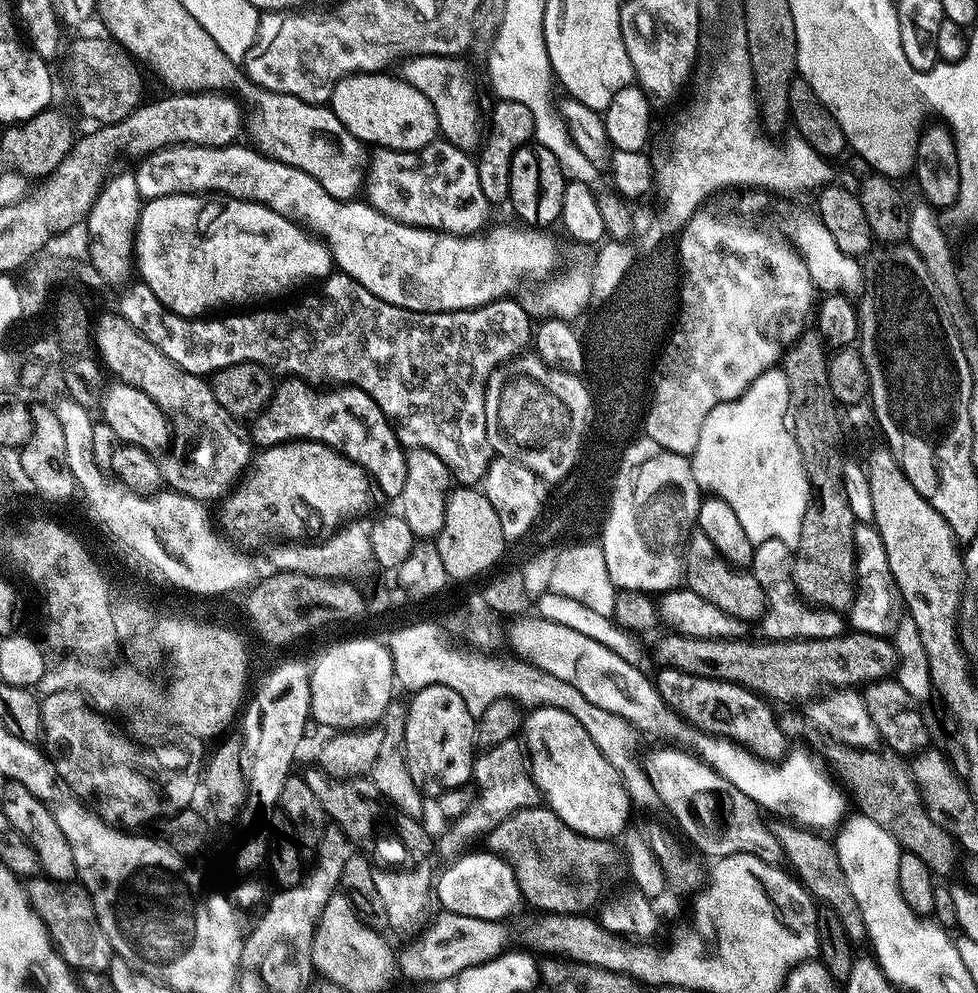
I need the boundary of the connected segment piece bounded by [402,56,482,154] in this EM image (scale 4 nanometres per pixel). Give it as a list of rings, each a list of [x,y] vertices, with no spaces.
[[[414,56],[403,61],[402,78],[422,90],[434,106],[438,122],[444,120],[444,126],[438,130],[439,135],[462,151],[472,154],[482,143],[482,120],[480,124],[480,100],[476,97],[476,84],[464,62],[454,56]]]

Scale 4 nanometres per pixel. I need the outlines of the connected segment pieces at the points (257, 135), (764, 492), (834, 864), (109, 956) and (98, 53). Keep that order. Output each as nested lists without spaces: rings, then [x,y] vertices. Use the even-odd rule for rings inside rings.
[[[279,92],[267,93],[266,99],[269,108],[260,108],[252,116],[251,147],[270,159],[310,174],[334,199],[353,199],[362,180],[361,169],[356,168],[362,146],[346,126],[342,126],[331,107],[301,100],[294,104],[292,97],[281,96]],[[292,107],[296,107],[296,116],[292,116]]]
[[[777,366],[762,373],[737,400],[722,402],[714,406],[710,414],[706,414],[706,422],[702,422],[702,430],[698,434],[698,446],[690,457],[694,478],[700,489],[717,496],[734,509],[738,523],[742,525],[742,530],[746,530],[746,535],[754,546],[771,539],[796,546],[812,494],[798,442],[792,436],[786,418],[790,396],[790,386],[783,367]]]
[[[791,827],[779,829],[778,832],[787,863],[792,863],[791,871],[811,896],[832,908],[834,914],[842,918],[842,926],[846,926],[846,934],[853,945],[863,945],[868,939],[866,922],[862,922],[862,910],[858,910],[858,902],[854,902],[854,894],[850,894],[850,882],[846,882],[846,874],[842,874],[835,843],[831,839],[823,840],[820,837],[823,835],[807,828]]]
[[[47,878],[27,881],[28,903],[44,923],[53,946],[69,968],[80,972],[107,972],[112,965],[114,953],[106,938],[106,930],[96,917],[92,896],[76,882],[57,882]]]
[[[84,36],[73,42],[72,92],[81,110],[90,119],[97,120],[97,125],[103,126],[124,120],[135,108],[140,107],[145,96],[144,80],[140,77],[141,65],[115,40],[100,36]]]

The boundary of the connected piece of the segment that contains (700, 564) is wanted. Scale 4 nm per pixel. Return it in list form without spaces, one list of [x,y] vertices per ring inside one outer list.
[[[698,530],[693,531],[686,545],[684,578],[686,587],[698,594],[698,598],[706,598],[706,602],[718,606],[718,610],[730,614],[736,620],[759,621],[769,607],[767,594],[758,584],[757,578],[752,576],[751,571],[727,564],[722,554],[716,552],[714,542],[710,542],[710,538],[706,538],[706,534]]]

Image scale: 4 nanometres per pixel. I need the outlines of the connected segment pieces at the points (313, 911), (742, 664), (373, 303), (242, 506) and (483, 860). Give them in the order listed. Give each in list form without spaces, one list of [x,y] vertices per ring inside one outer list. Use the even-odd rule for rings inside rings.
[[[339,826],[325,827],[320,838],[320,857],[317,858],[316,865],[313,868],[311,865],[304,879],[294,887],[276,890],[268,909],[253,926],[252,933],[250,931],[247,933],[242,961],[245,969],[249,968],[250,971],[256,972],[260,964],[266,963],[267,960],[288,960],[292,956],[288,948],[300,948],[296,952],[297,962],[304,964],[300,972],[304,976],[313,975],[311,946],[314,942],[316,924],[320,920],[326,902],[340,888],[340,875],[350,854],[350,841]]]
[[[848,630],[841,636],[825,640],[771,640],[754,644],[749,638],[722,640],[728,652],[728,672],[722,682],[741,684],[761,697],[781,700],[788,706],[791,700],[802,702],[813,695],[815,684],[832,686],[867,686],[895,673],[898,657],[891,639],[870,633]]]
[[[329,274],[323,277],[321,284],[324,285],[320,292],[304,296],[285,308],[264,308],[245,316],[208,320],[212,318],[174,314],[165,304],[158,302],[148,284],[136,282],[133,288],[123,289],[124,297],[118,311],[134,330],[138,330],[138,334],[158,346],[170,362],[195,376],[207,377],[231,364],[260,364],[273,373],[284,372],[280,374],[305,382],[341,380],[341,385],[361,388],[378,402],[382,414],[394,422],[396,436],[405,449],[430,450],[430,454],[438,454],[438,458],[446,462],[457,485],[479,485],[494,458],[492,444],[488,441],[490,408],[484,405],[484,391],[488,388],[488,379],[501,366],[521,355],[527,349],[524,347],[533,343],[534,323],[527,310],[513,298],[505,298],[463,312],[411,312],[390,302],[382,302],[382,298],[366,290],[366,286],[343,274]]]
[[[294,440],[286,444],[274,444],[271,448],[266,448],[255,453],[254,459],[250,464],[251,471],[260,472],[260,488],[256,484],[248,484],[244,488],[244,492],[233,491],[231,495],[223,501],[224,504],[224,516],[228,519],[228,528],[236,536],[252,536],[256,531],[259,530],[264,536],[278,536],[274,538],[292,538],[295,537],[295,532],[300,528],[300,512],[296,507],[299,506],[300,500],[309,508],[312,512],[317,512],[320,515],[320,520],[324,524],[336,524],[332,526],[340,526],[345,522],[352,520],[353,518],[363,517],[368,511],[368,503],[372,500],[372,492],[374,493],[373,485],[370,483],[370,477],[359,464],[356,464],[352,460],[349,460],[348,457],[337,452],[334,448],[329,448],[326,444],[321,444],[314,440]]]
[[[481,850],[481,852],[468,852],[465,856],[460,856],[444,873],[437,875],[434,880],[434,896],[441,904],[439,907],[445,912],[462,914],[471,918],[482,918],[490,920],[507,921],[508,916],[516,908],[516,903],[521,903],[522,897],[520,887],[514,878],[514,870],[508,865],[501,856],[495,852]]]

